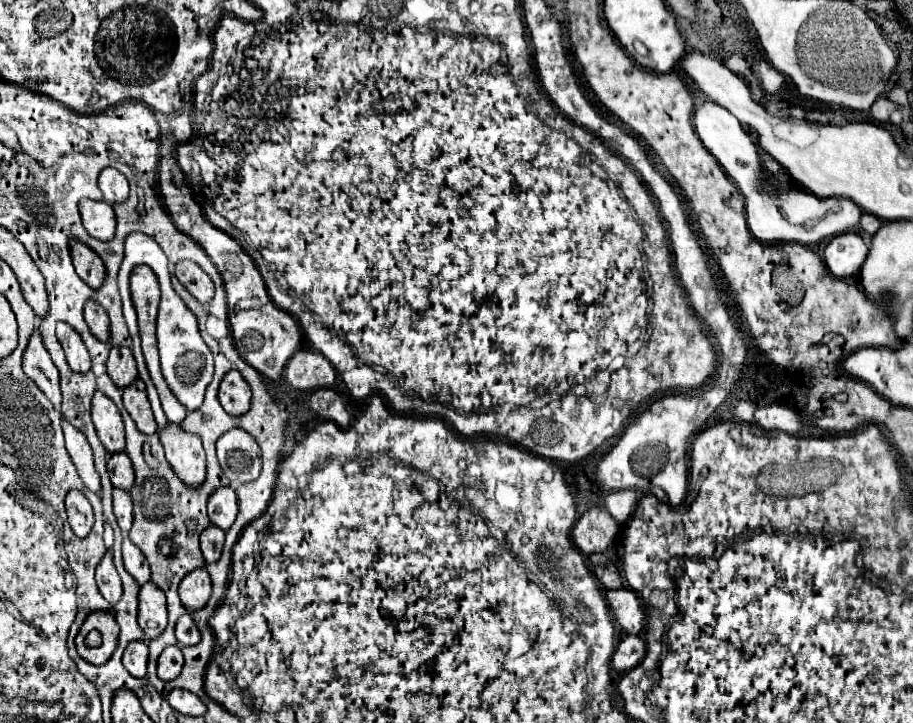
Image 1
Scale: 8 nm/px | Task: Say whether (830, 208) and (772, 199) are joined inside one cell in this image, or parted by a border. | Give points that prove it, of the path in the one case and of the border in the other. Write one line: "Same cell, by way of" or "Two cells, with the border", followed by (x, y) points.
Same cell, by way of (801, 210)

